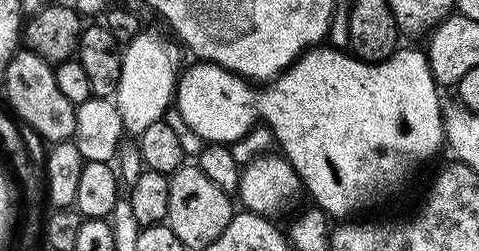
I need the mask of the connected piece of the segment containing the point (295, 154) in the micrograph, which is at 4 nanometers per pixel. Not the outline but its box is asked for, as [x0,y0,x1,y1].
[174,44,446,220]

